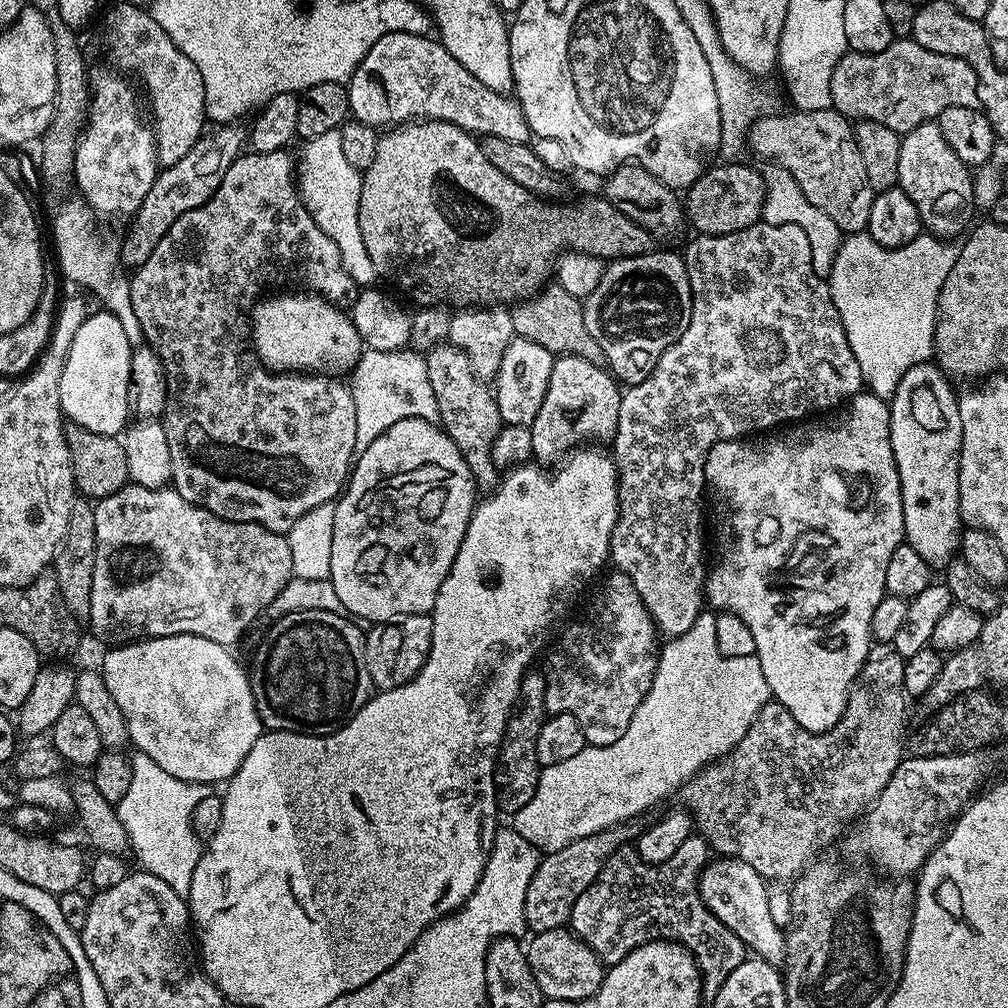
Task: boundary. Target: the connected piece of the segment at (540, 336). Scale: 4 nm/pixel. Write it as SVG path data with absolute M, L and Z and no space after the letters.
M549 283L535 296L519 301L511 309L511 314L516 336L526 338L530 342L538 342L538 346L546 346L546 350L550 350L556 356L577 356L586 358L586 362L604 364L602 346L598 346L590 330L586 330L581 297L566 294L566 290L562 290L560 284Z

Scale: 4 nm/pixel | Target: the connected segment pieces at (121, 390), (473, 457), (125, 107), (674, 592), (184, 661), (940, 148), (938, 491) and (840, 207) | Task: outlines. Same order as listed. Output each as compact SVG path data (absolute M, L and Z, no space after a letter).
M93 311L78 328L62 371L60 411L71 423L94 434L119 437L129 427L130 358L133 346L114 314Z
M450 343L436 344L425 353L425 360L430 386L438 402L441 428L466 458L477 487L484 492L493 491L499 483L500 472L492 458L492 446L504 425L495 393L474 374L465 352Z
M95 67L89 75L88 119L77 139L72 176L83 200L97 213L132 216L160 169L156 136L151 125L142 122L138 96L128 78L109 69Z
M761 222L746 230L738 230L734 234L697 235L695 239L690 241L688 249L683 249L682 252L692 291L692 309L688 325L684 327L682 335L665 350L662 358L658 358L652 373L642 382L631 385L621 395L618 406L618 430L610 441L610 452L616 461L616 489L620 507L612 535L610 560L613 565L616 563L615 567L619 571L626 573L630 582L634 582L634 590L638 590L646 610L656 623L659 635L664 638L684 634L698 619L706 604L704 598L706 568L705 565L700 565L704 560L706 528L705 525L704 528L700 525L700 519L703 516L705 519L706 516L704 459L708 457L708 451L723 440L738 440L751 437L753 434L764 434L785 422L803 421L811 417L808 416L811 412L827 413L851 400L865 387L862 370L858 366L858 358L854 358L854 350L850 350L850 342L846 338L842 318L834 306L834 298L830 298L827 279L819 276L814 270L814 262L810 262L810 242L802 226Z
M154 636L121 644L124 644L121 648L112 648L105 654L102 671L106 678L106 687L110 689L114 702L118 702L118 707L122 709L122 718L126 718L131 747L137 752L149 755L158 766L162 766L162 769L166 770L166 773L172 774L176 778L184 779L186 782L220 786L231 780L232 775L238 770L238 766L242 766L246 754L250 754L250 746L254 746L254 742L258 742L258 738L263 736L266 731L256 709L254 694L252 693L252 682L245 665L243 668L228 653L231 651L225 645L218 642L210 642L210 638L202 638L201 636Z
M939 123L919 124L914 126L914 130L901 135L896 182L903 192L910 194L910 202L918 206L920 223L931 235L956 238L952 236L959 237L969 231L973 223L973 179L968 165L958 158L958 154L954 154L954 150L950 150L950 142L942 138Z
M935 363L919 364L902 374L898 382L896 392L890 401L890 446L894 450L894 462L898 466L898 478L900 479L900 493L902 494L902 518L904 519L904 539L934 570L943 570L957 555L960 546L960 533L962 521L960 507L958 506L958 466L960 465L960 451L962 450L962 414L958 414L958 392L952 389L953 381L944 375L944 371Z
M833 107L809 112L792 110L789 113L789 116L761 116L747 134L747 147L752 147L762 159L768 160L764 162L785 168L794 178L794 182L802 186L802 194L806 194L806 198L810 198L810 202L814 202L814 206L818 206L818 210L822 210L822 214L826 214L830 222L840 227L841 233L865 231L870 222L870 206L874 193L870 178L866 178L862 154L858 154L853 121Z

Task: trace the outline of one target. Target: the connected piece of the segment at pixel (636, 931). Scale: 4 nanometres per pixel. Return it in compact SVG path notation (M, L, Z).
M694 834L678 846L678 850L666 862L651 864L636 853L635 847L625 846L614 850L606 858L602 870L590 882L590 886L574 902L572 907L572 918L570 921L571 931L575 932L577 938L584 941L598 959L603 960L605 965L611 966L622 962L629 952L638 946L649 944L651 940L673 940L675 944L683 944L691 952L700 967L700 983L702 985L702 996L705 1001L715 1000L718 990L722 990L722 982L742 966L746 959L746 949L742 938L734 934L725 924L710 912L700 897L700 871L708 864L710 859L710 845L703 836Z

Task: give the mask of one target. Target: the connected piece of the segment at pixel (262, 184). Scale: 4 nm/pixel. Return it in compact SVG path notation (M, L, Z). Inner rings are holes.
M281 150L278 152L254 152L245 151L226 170L226 178L214 190L214 194L202 206L182 214L170 230L154 246L154 254L146 258L135 269L136 272L130 276L129 286L130 302L133 303L134 315L141 327L141 334L146 341L147 347L152 348L162 358L162 366L166 370L168 379L168 401L164 407L162 423L166 430L166 442L170 442L170 466L172 467L171 487L175 488L186 502L197 504L199 508L205 508L208 512L213 512L218 518L223 520L233 520L239 524L260 524L266 530L287 534L310 510L318 506L335 501L343 493L349 475L352 471L354 457L358 450L354 446L354 398L352 389L343 379L332 374L305 374L303 372L277 372L264 367L255 348L252 346L252 326L250 317L252 305L256 303L258 297L271 284L305 284L307 291L312 294L319 294L333 304L340 306L353 299L358 285L350 274L346 274L346 266L342 266L342 254L338 254L338 246L322 234L318 222L310 218L306 210L304 200L300 196L298 187L298 164L291 151Z

